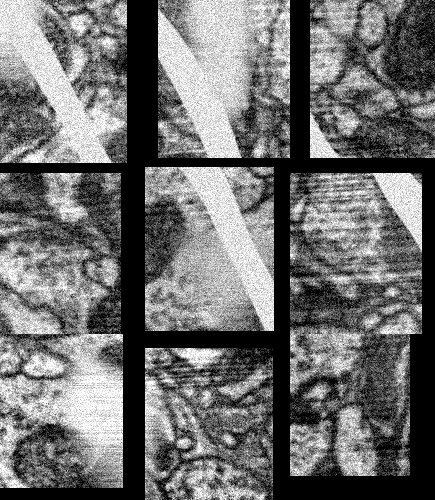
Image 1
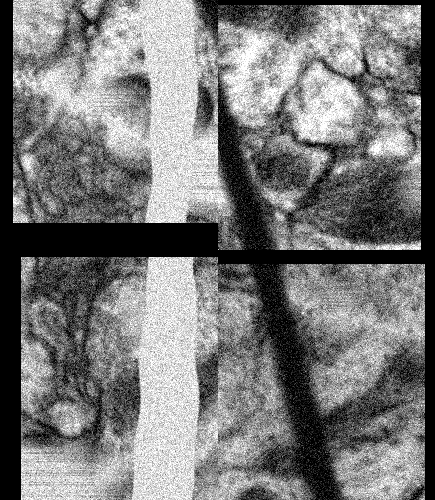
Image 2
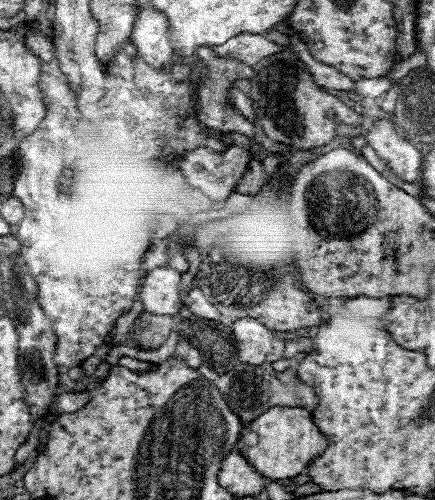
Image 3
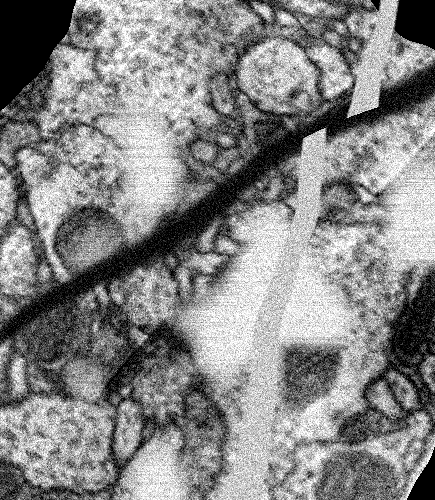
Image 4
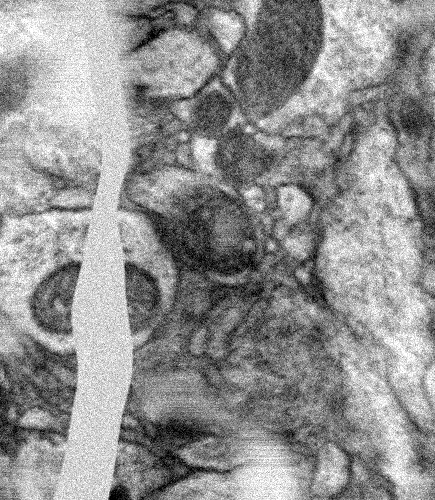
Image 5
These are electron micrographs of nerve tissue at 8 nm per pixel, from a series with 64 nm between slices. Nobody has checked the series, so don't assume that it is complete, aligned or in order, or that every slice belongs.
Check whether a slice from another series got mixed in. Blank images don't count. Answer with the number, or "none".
none

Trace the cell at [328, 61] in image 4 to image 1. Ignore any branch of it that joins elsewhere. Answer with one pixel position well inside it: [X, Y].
[372, 22]

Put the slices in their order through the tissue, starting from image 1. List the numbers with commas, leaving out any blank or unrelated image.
1, 2, 5, 3, 4

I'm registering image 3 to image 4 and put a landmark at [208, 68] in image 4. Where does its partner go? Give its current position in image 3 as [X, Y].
[329, 407]

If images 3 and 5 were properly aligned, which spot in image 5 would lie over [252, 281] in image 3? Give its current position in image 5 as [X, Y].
[209, 220]

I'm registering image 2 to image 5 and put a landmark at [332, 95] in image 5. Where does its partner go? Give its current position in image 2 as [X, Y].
[365, 287]

